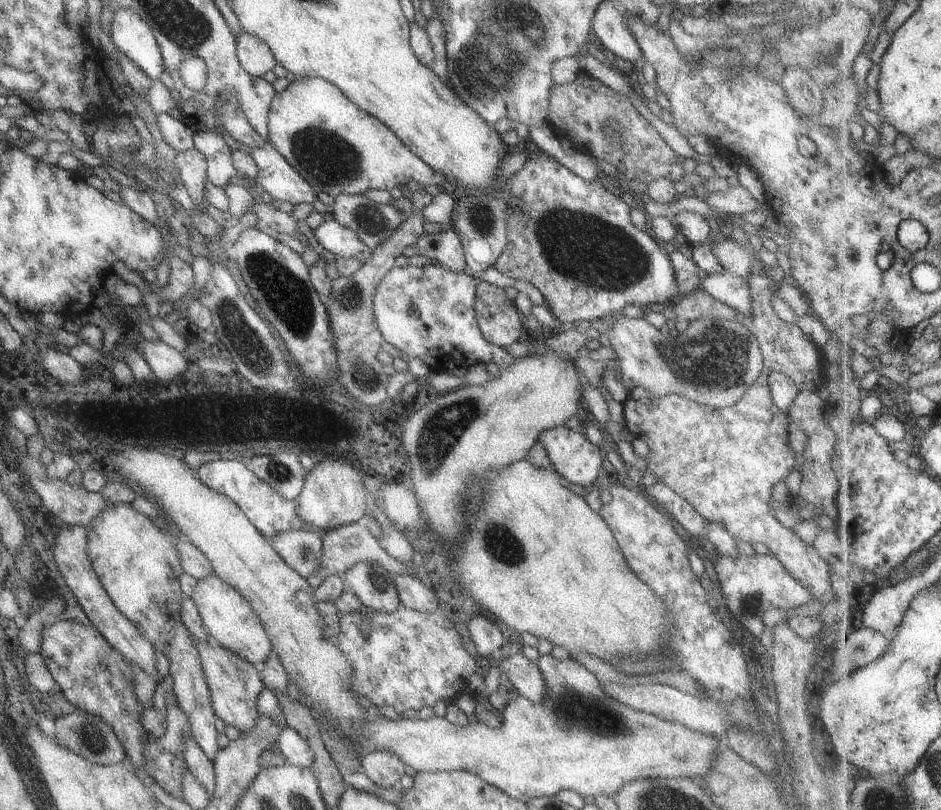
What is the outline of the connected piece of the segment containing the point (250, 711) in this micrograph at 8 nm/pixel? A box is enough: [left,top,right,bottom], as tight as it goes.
[190,634,263,732]

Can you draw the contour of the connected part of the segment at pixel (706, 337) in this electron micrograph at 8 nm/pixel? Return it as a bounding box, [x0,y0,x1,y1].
[603,314,762,409]

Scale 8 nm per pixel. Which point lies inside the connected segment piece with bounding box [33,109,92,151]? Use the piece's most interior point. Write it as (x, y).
(69, 123)

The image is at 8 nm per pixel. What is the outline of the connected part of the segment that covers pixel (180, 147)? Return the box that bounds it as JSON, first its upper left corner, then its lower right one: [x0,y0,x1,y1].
[155,113,195,153]

